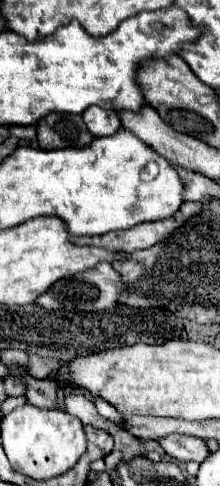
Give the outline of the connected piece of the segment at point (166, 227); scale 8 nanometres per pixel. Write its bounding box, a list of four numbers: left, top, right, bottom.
[75,201,201,253]

